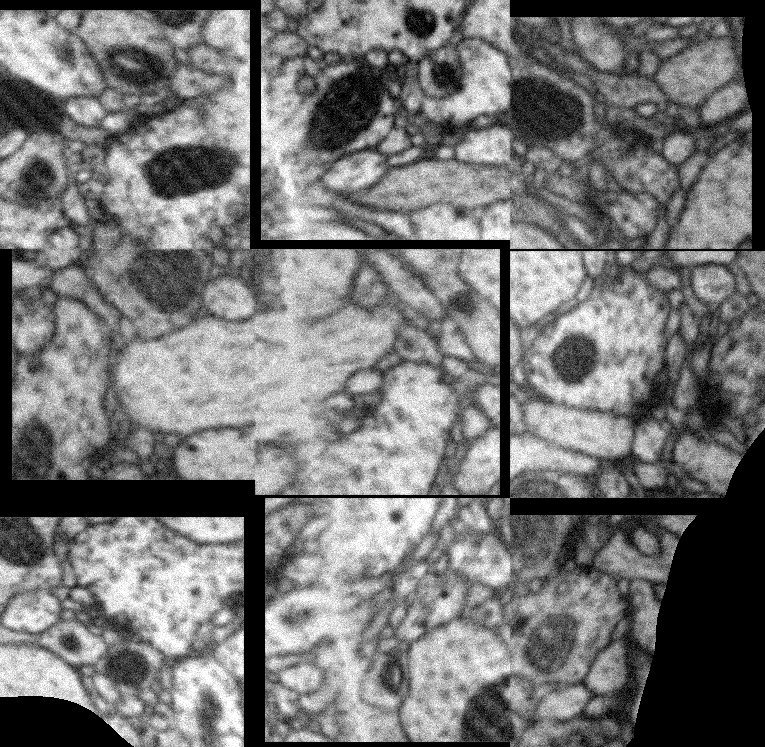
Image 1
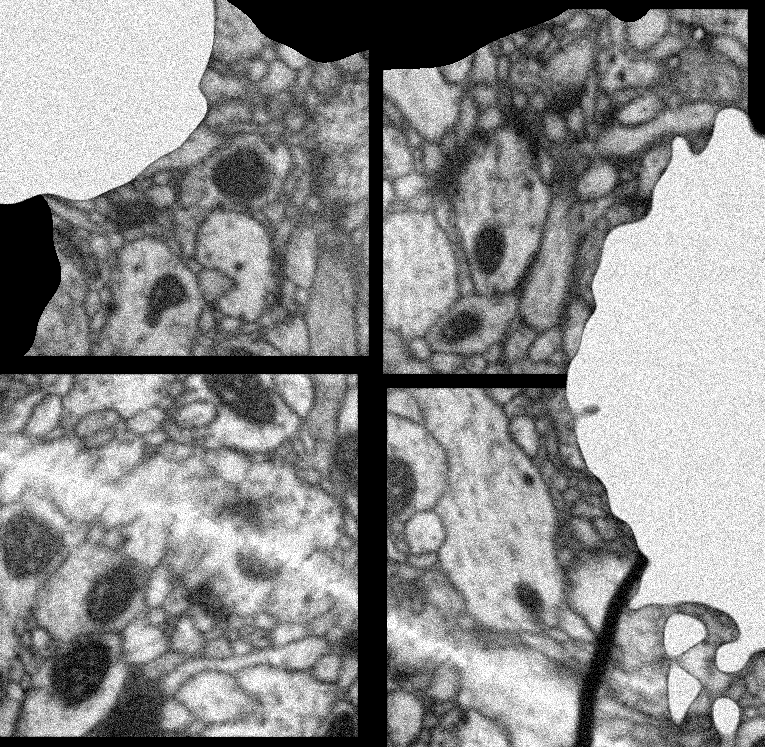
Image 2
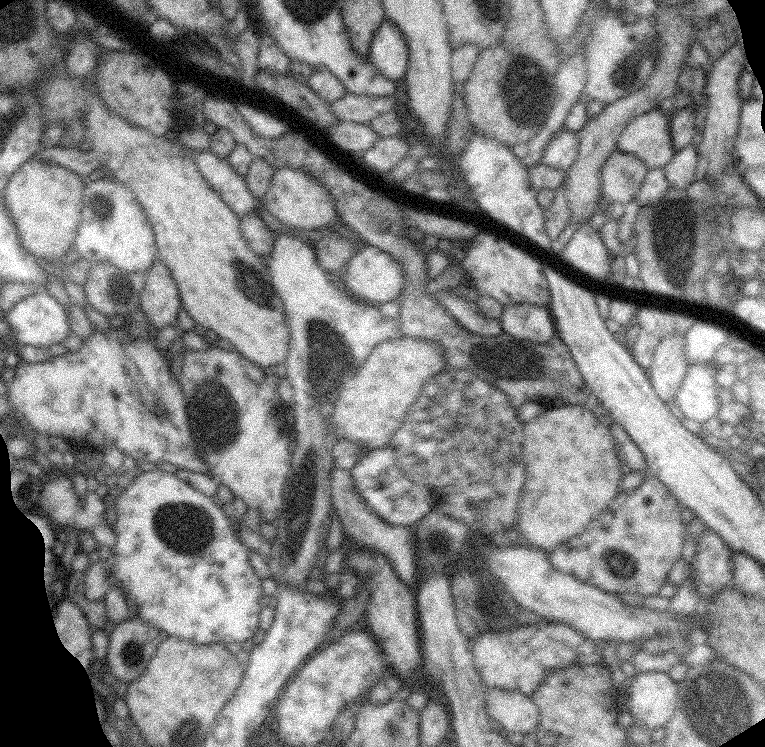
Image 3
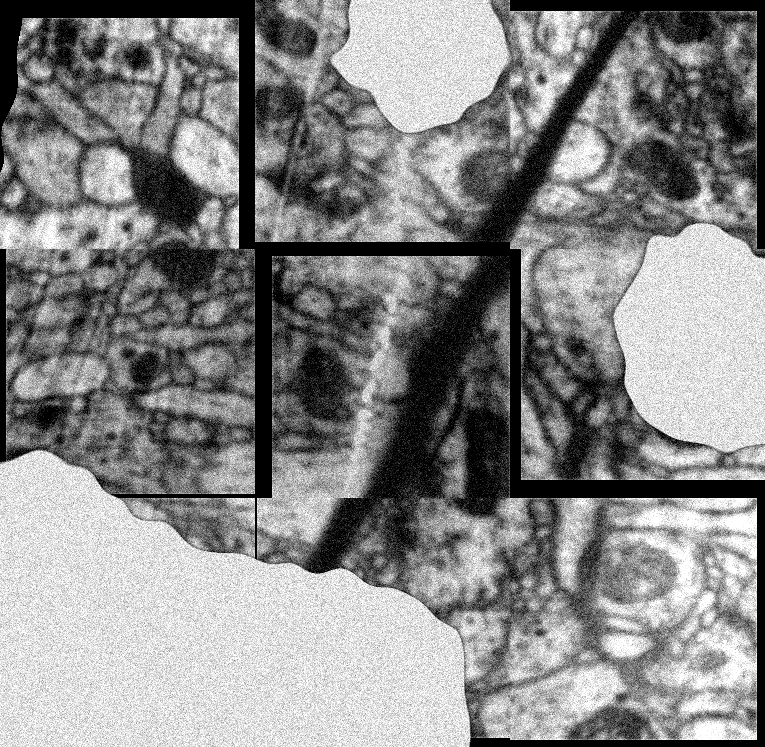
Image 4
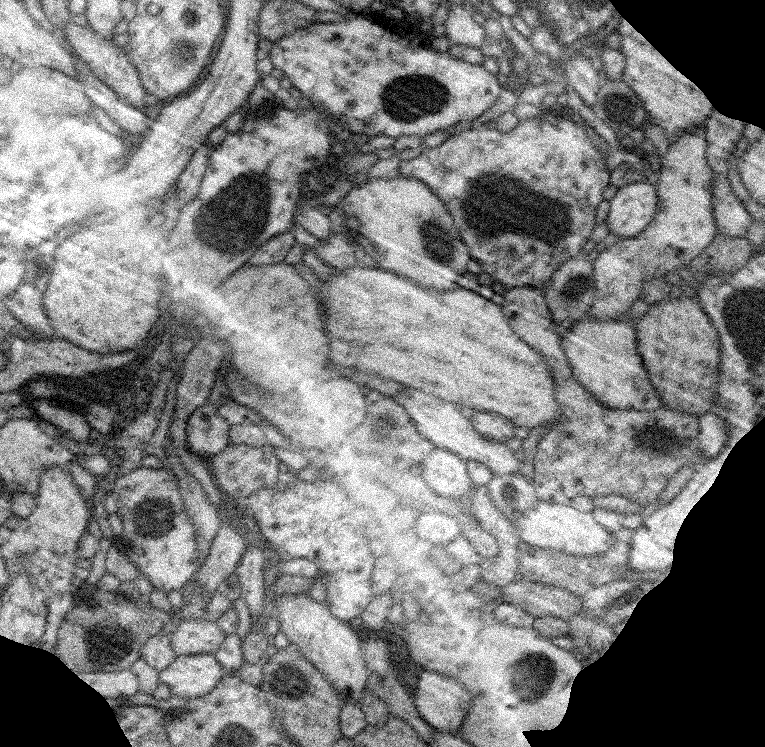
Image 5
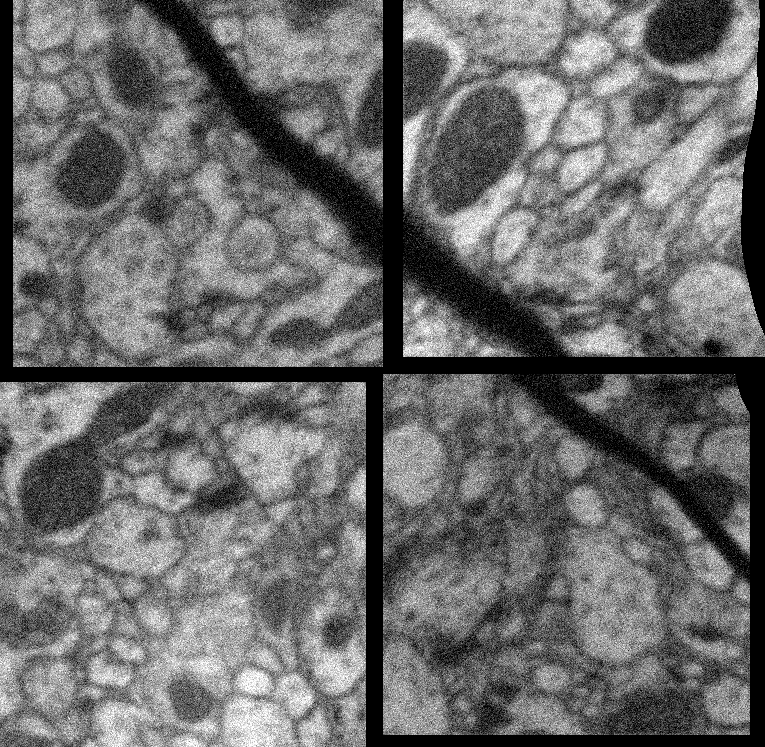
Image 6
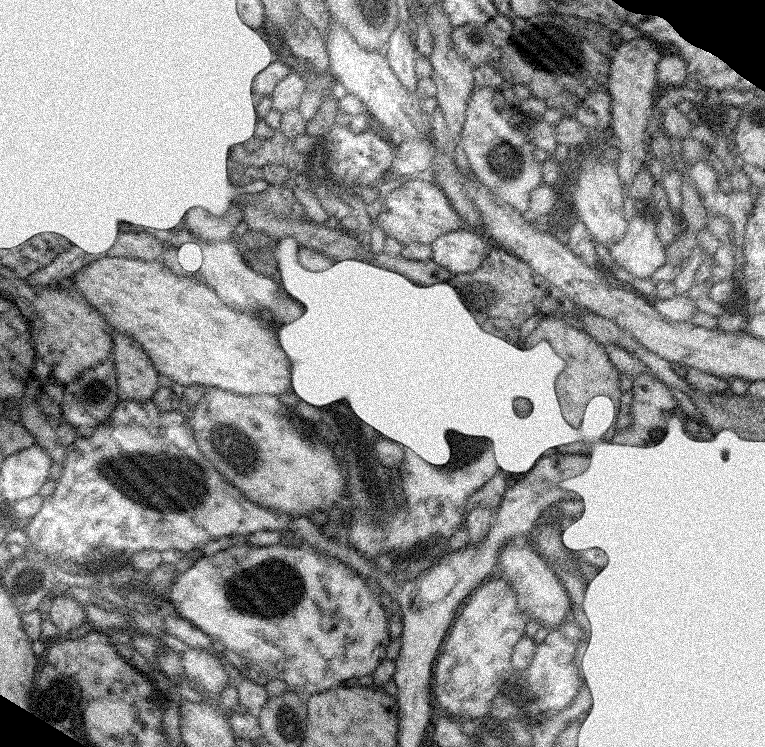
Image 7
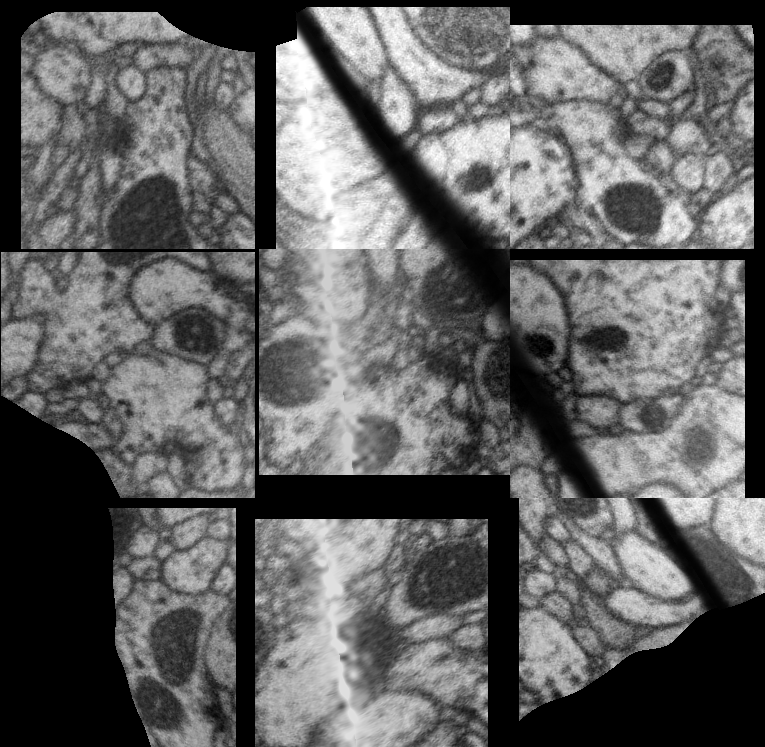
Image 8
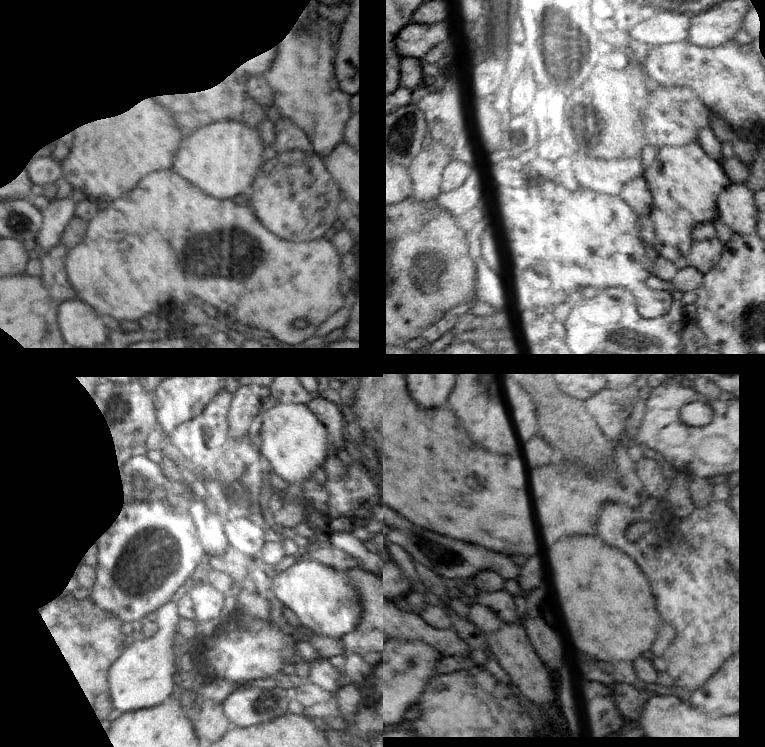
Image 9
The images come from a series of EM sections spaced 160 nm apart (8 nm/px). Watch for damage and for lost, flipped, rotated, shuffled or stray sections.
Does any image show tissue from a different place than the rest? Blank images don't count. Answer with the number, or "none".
6

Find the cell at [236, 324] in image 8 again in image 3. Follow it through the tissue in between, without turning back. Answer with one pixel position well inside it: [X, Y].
[697, 401]

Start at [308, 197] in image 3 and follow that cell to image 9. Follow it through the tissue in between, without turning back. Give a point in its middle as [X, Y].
[390, 185]

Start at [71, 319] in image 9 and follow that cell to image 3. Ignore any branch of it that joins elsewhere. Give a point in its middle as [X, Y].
[42, 321]

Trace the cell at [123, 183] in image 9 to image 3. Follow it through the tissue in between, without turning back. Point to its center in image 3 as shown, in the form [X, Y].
[45, 197]

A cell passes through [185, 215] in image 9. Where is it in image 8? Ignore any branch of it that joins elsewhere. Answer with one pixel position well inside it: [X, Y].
[722, 431]

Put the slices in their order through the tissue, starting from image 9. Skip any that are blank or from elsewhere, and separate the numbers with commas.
9, 2, 1, 8, 4, 5, 7, 3

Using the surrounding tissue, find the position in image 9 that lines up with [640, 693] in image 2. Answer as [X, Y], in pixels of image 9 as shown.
[217, 397]

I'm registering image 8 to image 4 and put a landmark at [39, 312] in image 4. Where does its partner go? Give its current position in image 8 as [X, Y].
[600, 615]

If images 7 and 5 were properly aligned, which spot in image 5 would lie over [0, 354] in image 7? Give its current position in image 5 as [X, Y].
[663, 325]

